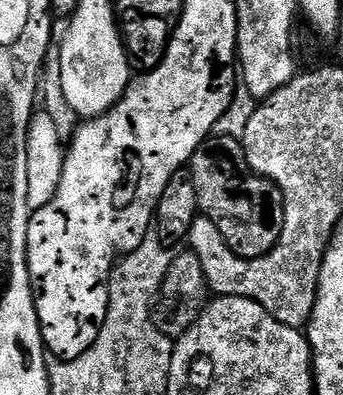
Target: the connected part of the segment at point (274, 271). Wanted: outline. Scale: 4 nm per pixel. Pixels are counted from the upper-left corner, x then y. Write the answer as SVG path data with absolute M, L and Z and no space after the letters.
M199 215L191 227L187 245L192 253L199 255L199 263L203 263L209 288L214 294L249 297L252 301L258 301L279 323L292 329L304 330L317 302L317 284L325 257L317 257L317 249L313 249L313 261L309 261L309 265L301 265L305 249L296 248L298 238L289 236L282 235L266 257L242 259L227 247L223 235L219 235L219 227L215 227L211 219Z

